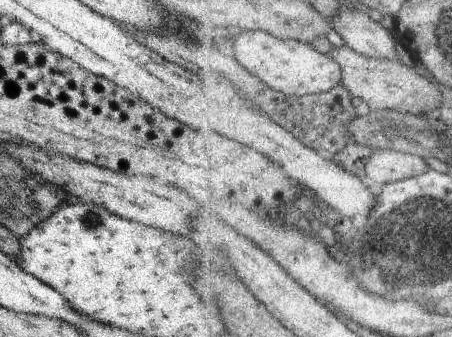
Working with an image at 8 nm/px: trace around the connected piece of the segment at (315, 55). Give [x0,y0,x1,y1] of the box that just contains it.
[235,32,343,97]

